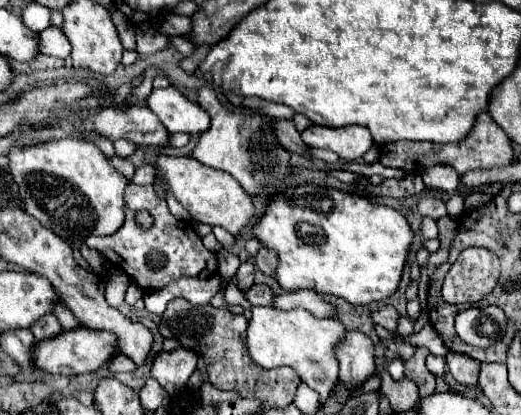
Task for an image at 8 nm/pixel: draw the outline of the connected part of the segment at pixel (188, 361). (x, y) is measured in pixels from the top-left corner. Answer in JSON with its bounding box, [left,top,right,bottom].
[151,349,197,397]

